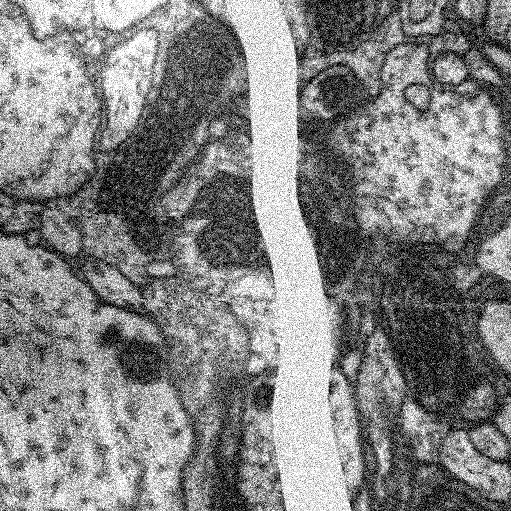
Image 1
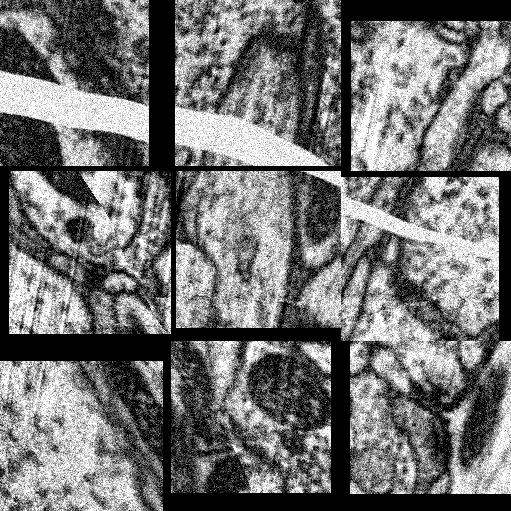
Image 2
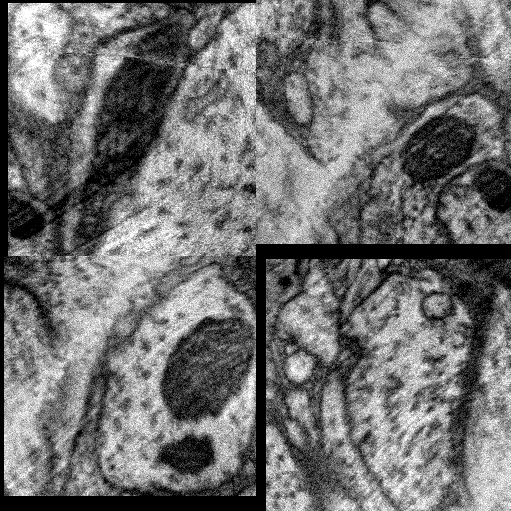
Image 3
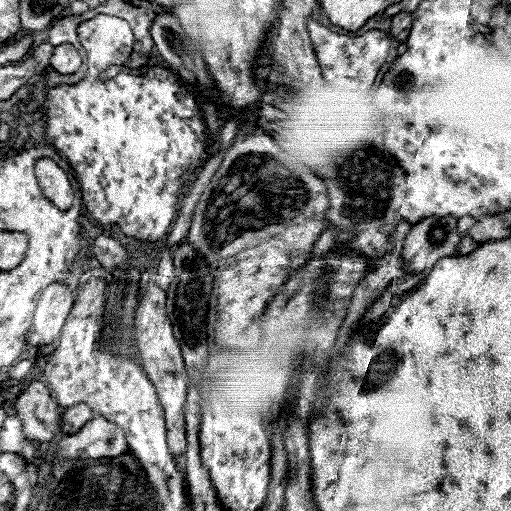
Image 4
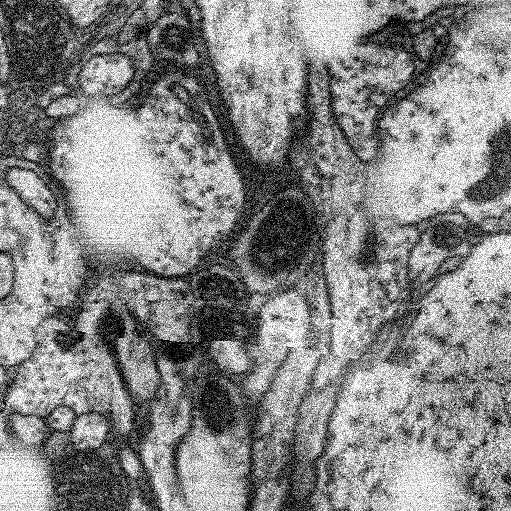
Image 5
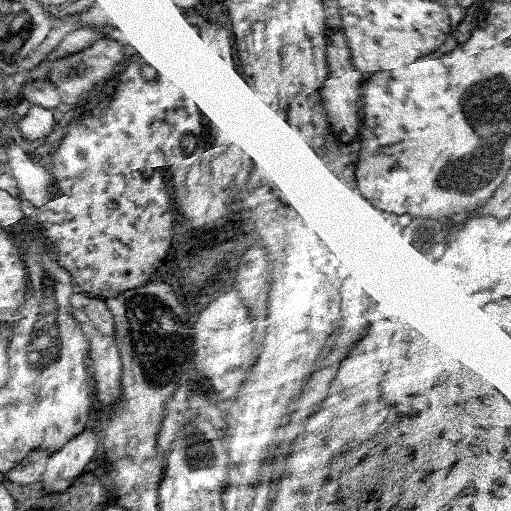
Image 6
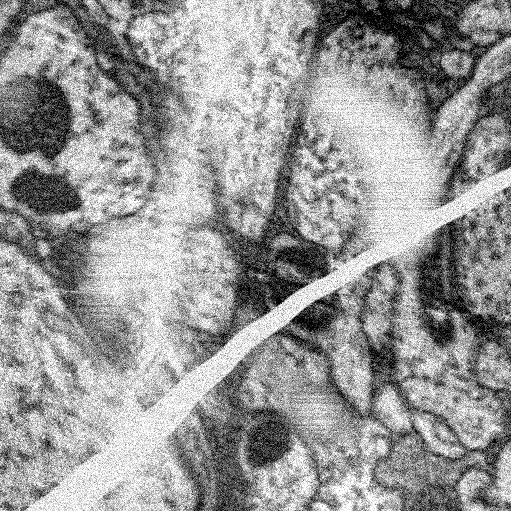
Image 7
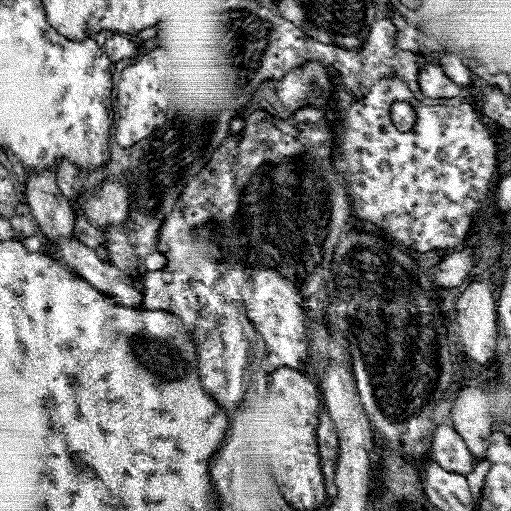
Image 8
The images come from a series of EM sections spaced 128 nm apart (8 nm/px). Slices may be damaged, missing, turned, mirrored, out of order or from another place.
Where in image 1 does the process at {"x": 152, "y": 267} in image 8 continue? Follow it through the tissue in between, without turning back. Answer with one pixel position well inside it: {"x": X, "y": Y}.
{"x": 159, "y": 270}

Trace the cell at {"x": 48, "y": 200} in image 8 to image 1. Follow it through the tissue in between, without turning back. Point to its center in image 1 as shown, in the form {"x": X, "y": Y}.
{"x": 61, "y": 228}

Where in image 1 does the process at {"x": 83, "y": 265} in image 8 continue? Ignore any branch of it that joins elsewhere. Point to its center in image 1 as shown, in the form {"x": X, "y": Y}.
{"x": 110, "y": 285}

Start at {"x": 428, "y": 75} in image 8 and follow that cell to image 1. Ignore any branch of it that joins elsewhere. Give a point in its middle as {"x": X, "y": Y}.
{"x": 448, "y": 68}

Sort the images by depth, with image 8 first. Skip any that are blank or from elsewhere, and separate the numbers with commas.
8, 1, 4, 5, 6, 7, 3, 2

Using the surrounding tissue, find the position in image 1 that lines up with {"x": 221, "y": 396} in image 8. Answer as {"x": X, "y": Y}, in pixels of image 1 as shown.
{"x": 199, "y": 405}

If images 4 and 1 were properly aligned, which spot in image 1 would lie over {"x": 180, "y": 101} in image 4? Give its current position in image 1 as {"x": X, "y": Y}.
{"x": 339, "y": 122}

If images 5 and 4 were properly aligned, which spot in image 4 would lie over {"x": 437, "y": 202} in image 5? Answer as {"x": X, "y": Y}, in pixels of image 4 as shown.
{"x": 428, "y": 205}

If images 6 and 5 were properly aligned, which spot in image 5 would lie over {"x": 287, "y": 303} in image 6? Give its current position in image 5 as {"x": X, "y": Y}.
{"x": 347, "y": 303}

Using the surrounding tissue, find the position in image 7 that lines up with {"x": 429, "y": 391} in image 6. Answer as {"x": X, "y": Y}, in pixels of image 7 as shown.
{"x": 13, "y": 368}

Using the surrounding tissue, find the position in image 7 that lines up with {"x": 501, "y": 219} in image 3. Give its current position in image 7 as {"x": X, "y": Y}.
{"x": 253, "y": 488}

